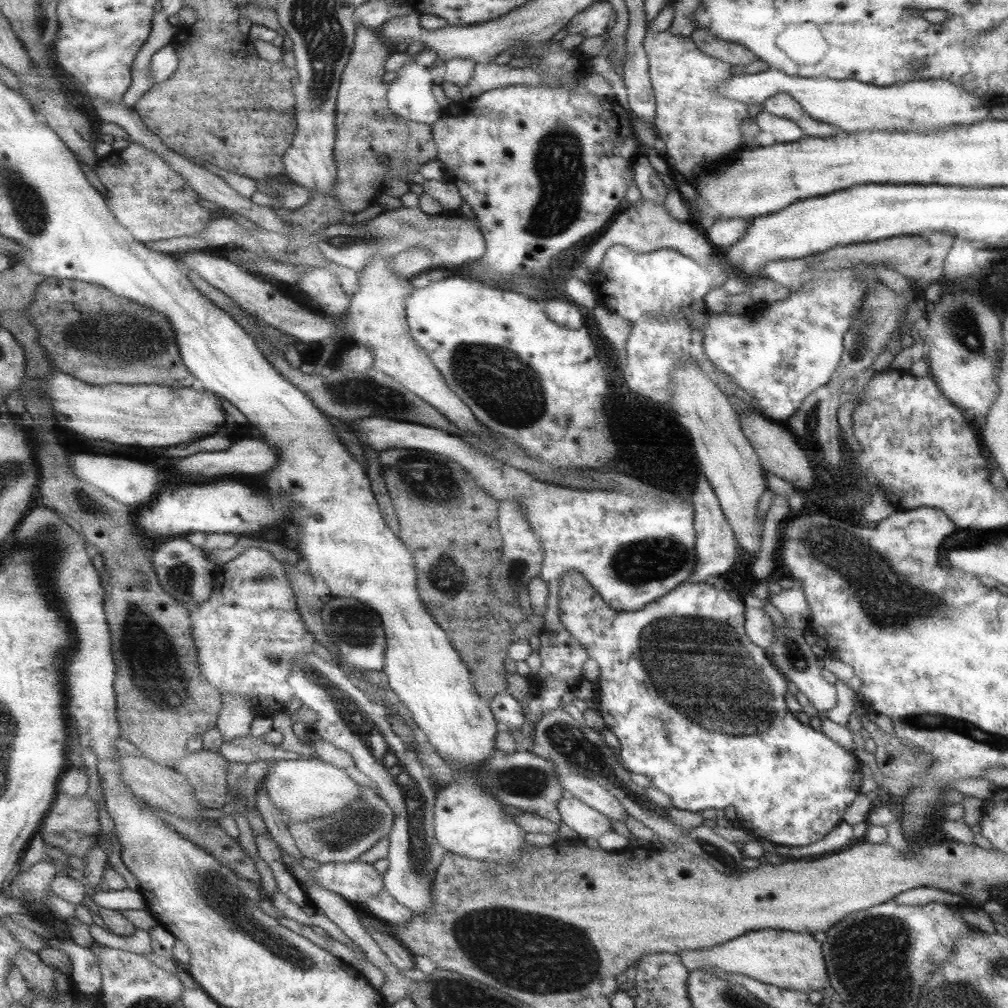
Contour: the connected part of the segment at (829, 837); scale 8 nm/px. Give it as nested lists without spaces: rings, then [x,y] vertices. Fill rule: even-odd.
[[[841,821],[835,828],[829,830],[821,840],[817,840],[817,842],[813,842],[813,844],[808,844],[807,846],[773,844],[773,846],[779,854],[792,860],[818,858],[819,856],[825,856],[846,848],[853,838],[851,825]]]

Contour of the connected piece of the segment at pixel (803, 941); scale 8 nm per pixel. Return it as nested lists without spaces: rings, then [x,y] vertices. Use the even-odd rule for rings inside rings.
[[[755,929],[731,938],[727,942],[722,942],[707,948],[679,951],[678,955],[680,963],[688,971],[702,968],[702,966],[710,966],[710,968],[720,970],[721,972],[743,975],[758,980],[759,982],[776,986],[777,988],[808,993],[810,990],[823,988],[823,978],[827,977],[821,945],[822,943],[815,941],[812,935],[807,933],[791,932],[787,929]]]

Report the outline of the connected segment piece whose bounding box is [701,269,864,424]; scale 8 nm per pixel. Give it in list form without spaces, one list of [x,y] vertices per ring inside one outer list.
[[[851,269],[851,272],[847,277],[839,277],[836,271],[840,270],[827,270],[825,272],[819,272],[811,280],[808,280],[801,288],[798,288],[795,292],[791,292],[787,298],[780,300],[779,302],[772,302],[771,304],[760,304],[756,308],[747,310],[742,315],[731,315],[728,313],[715,314],[708,311],[709,318],[707,325],[703,327],[702,331],[702,347],[705,356],[714,364],[717,369],[721,369],[724,373],[727,373],[731,378],[736,380],[737,386],[739,386],[749,396],[755,398],[758,401],[756,411],[763,414],[765,418],[777,422],[779,424],[785,424],[786,419],[789,418],[798,408],[799,403],[810,392],[814,392],[816,388],[827,384],[831,378],[835,375],[839,364],[840,356],[842,355],[842,338],[847,330],[849,330],[849,324],[854,314],[857,314],[858,304],[862,301],[864,294],[864,280],[860,278],[860,274],[856,270]]]

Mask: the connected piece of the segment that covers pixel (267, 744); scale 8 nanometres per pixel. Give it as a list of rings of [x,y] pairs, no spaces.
[[[245,735],[221,743],[217,752],[231,763],[245,763],[256,760],[275,761],[281,758],[299,758],[295,752],[285,751],[271,741],[266,741],[264,735]]]

